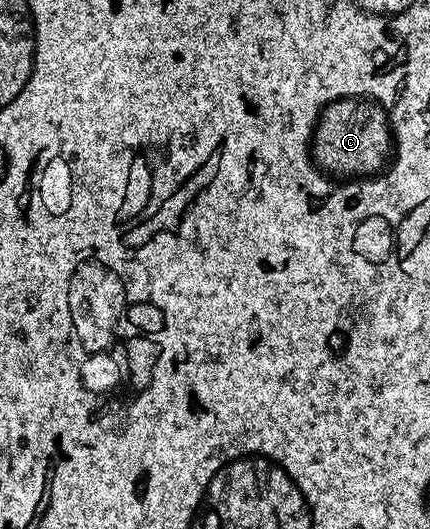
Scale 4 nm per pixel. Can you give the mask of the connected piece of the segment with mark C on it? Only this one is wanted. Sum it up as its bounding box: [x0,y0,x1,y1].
[311,98,394,176]

